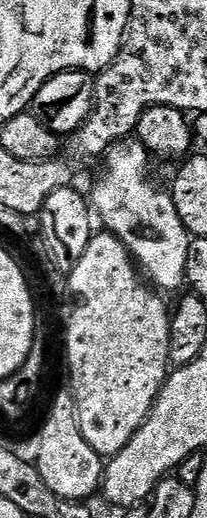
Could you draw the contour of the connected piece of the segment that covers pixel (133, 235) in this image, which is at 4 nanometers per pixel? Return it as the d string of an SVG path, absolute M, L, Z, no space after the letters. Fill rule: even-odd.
M116 142L103 155L105 167L101 170L101 179L93 186L91 210L101 217L105 225L102 227L129 249L130 256L148 285L161 292L180 291L185 286L187 248L191 235L183 220L179 220L172 193L168 189L160 190L149 179L149 161L151 155L141 142Z

